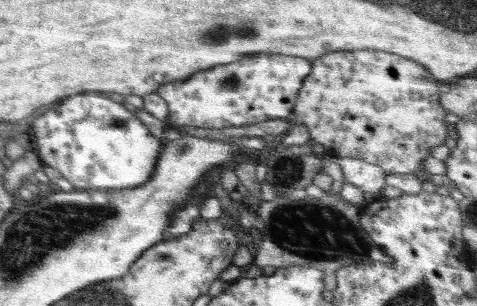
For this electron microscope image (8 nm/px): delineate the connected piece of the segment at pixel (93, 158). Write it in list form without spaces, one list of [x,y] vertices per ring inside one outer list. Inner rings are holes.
[[[82,92],[65,98],[57,109],[47,110],[35,119],[29,132],[36,145],[36,154],[38,159],[41,159],[41,164],[59,171],[74,189],[79,190],[116,190],[145,184],[153,172],[157,156],[161,151],[161,139],[155,137],[143,121],[137,119],[135,113],[98,92]]]

